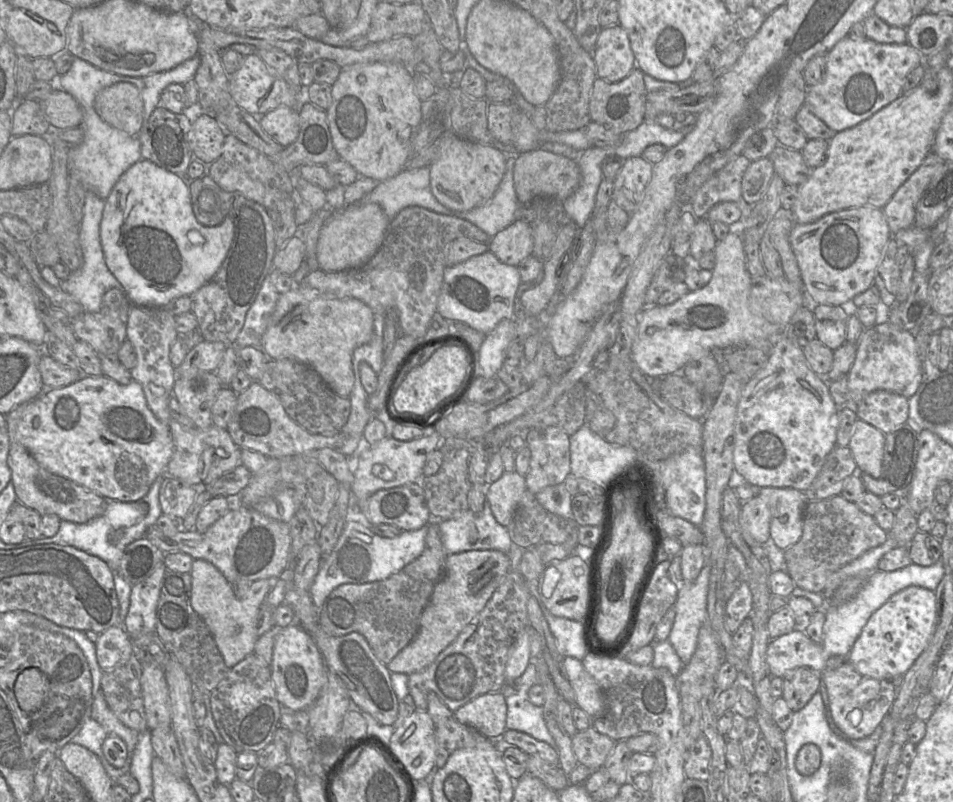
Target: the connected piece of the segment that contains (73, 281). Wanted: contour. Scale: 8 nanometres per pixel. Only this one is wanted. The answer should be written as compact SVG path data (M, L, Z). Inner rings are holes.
M86 191L83 217L79 227L79 242L84 257L83 265L80 269L71 271L69 277L61 282L60 288L70 294L78 303L81 304L85 312L97 313L101 309L104 294L117 288L124 290L121 283L108 269L100 239L100 224L102 220L105 200L97 196L92 191Z

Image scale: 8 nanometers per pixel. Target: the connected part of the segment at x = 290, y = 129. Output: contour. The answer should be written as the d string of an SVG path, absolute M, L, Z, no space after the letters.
M279 107L257 117L262 129L284 148L297 139L300 131L298 109Z

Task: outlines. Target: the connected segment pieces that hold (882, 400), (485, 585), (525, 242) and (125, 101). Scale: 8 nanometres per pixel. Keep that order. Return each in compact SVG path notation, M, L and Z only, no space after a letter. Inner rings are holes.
M888 390L866 394L854 407L859 420L865 421L883 434L892 432L909 419L908 398Z
M470 550L447 555L443 577L422 611L418 632L387 664L390 672L410 675L429 666L483 610L510 570L508 553L498 550Z
M515 220L492 237L488 245L489 251L502 263L517 267L533 253L531 227L523 220Z
M119 82L103 88L95 97L94 109L109 125L138 136L143 125L143 100L135 85Z

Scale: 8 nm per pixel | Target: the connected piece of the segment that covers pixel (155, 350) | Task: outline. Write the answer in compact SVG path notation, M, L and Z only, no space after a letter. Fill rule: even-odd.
M132 305L126 334L126 339L132 343L137 358L136 366L130 371L132 380L142 386L148 407L155 417L169 426L169 399L176 381L176 371L170 360L170 349L172 343L180 336L175 328L175 316L163 308Z

